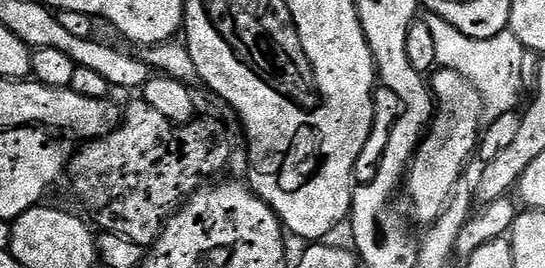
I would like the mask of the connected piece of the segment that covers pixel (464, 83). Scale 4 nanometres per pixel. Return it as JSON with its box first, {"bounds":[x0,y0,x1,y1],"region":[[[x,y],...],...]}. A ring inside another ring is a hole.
{"bounds":[406,68,483,227],"region":[[[437,68],[431,78],[430,88],[438,102],[436,115],[406,174],[406,193],[408,189],[412,209],[424,227],[435,224],[447,208],[455,184],[463,175],[475,150],[483,119],[482,95],[474,83],[457,70]]]}

